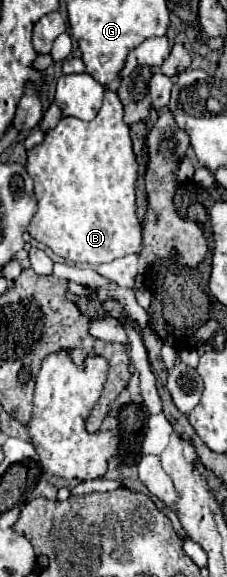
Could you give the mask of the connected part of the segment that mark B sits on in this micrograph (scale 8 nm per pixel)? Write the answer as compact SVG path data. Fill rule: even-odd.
M104 91L104 103L92 121L80 121L76 117L64 117L44 141L26 151L26 171L34 181L34 193L38 211L28 225L28 233L50 247L56 255L76 261L102 265L118 257L126 257L140 251L142 233L136 217L136 173L138 163L132 151L132 139L128 127L122 121L122 103L116 91Z

